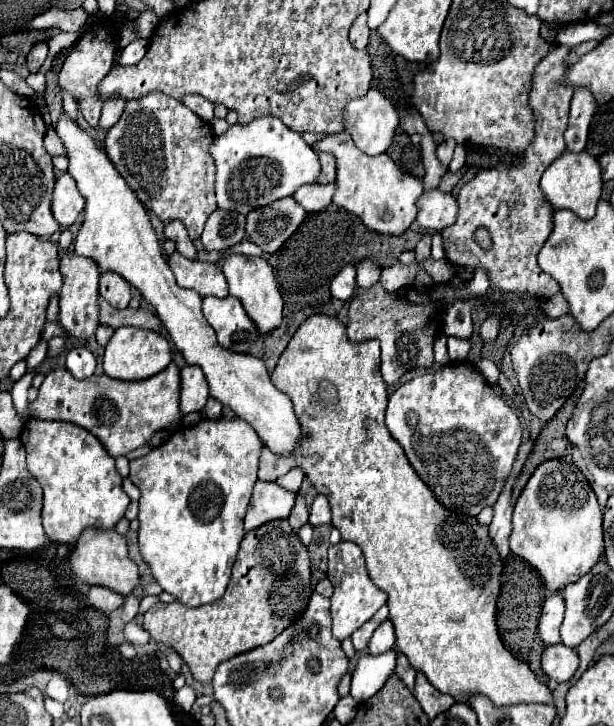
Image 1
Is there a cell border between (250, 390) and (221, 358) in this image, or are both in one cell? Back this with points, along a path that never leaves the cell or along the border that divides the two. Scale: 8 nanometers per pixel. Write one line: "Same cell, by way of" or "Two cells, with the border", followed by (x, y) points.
Same cell, by way of (242, 375)

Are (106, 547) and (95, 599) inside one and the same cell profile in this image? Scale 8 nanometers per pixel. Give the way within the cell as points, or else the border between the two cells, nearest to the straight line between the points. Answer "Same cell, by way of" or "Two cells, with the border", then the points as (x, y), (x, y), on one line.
Two cells, with the border (90, 586), (107, 587), (108, 589), (111, 589), (112, 591), (119, 593), (122, 597), (125, 598)

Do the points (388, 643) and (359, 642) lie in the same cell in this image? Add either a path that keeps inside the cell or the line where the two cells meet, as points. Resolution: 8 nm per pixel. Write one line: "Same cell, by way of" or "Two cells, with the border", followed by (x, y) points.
Two cells, with the border (367, 649), (370, 639), (374, 634), (374, 631), (384, 621), (386, 621), (386, 619), (389, 618)

